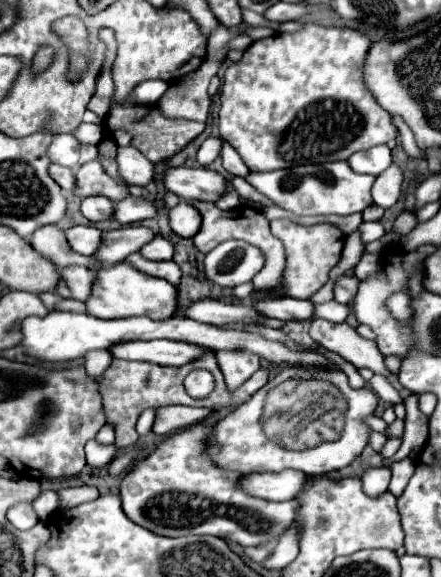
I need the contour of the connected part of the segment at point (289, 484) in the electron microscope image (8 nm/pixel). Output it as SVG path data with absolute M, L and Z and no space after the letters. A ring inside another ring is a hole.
M281 470L265 474L247 474L241 480L241 486L259 498L265 500L293 500L297 492L305 486L307 476L301 470Z

